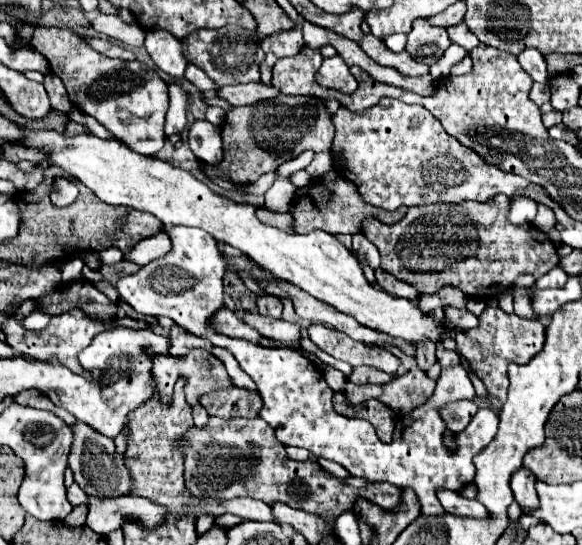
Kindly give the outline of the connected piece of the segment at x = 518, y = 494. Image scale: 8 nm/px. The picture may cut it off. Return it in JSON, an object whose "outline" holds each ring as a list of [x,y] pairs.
{"outline":[[[519,467],[519,471],[511,475],[511,491],[521,507],[535,509],[539,505],[535,493],[535,475],[527,467]]]}

